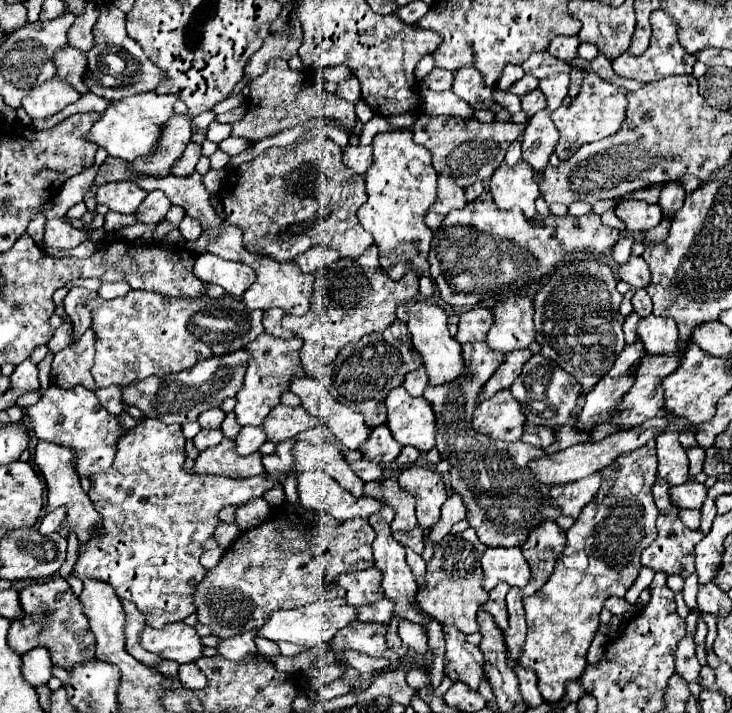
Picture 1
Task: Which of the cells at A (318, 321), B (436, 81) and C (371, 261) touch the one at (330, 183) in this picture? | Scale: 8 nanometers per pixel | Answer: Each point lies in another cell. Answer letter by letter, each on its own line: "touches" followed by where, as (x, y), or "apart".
A: touches (347, 257)
B: apart
C: touches (365, 250)

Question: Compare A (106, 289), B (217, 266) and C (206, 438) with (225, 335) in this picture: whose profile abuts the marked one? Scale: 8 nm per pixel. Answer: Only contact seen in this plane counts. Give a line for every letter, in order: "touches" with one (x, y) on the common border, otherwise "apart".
A: touches (114, 297)
B: touches (232, 296)
C: apart

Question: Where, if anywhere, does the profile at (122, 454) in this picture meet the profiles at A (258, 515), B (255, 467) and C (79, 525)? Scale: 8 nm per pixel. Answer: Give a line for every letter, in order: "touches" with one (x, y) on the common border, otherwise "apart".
A: touches (249, 500)
B: touches (233, 477)
C: touches (95, 509)

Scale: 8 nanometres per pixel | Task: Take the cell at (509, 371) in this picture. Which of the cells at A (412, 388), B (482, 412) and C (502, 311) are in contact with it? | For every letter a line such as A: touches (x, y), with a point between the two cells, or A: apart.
A: apart
B: touches (494, 393)
C: touches (516, 350)

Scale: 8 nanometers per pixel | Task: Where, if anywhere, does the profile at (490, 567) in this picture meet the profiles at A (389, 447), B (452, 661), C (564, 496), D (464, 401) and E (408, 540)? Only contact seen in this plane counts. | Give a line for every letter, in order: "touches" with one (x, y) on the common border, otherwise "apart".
A: apart
B: apart
C: apart
D: touches (503, 546)
E: apart

